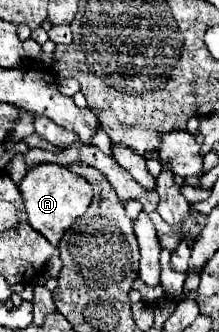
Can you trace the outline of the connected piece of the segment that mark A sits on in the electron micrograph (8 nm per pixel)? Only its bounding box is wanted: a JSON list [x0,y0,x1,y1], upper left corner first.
[19,164,91,247]

